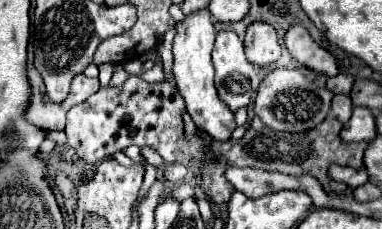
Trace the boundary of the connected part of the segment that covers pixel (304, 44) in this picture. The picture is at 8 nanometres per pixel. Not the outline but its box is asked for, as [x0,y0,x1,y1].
[284,25,338,75]

